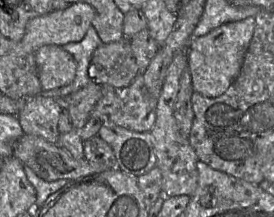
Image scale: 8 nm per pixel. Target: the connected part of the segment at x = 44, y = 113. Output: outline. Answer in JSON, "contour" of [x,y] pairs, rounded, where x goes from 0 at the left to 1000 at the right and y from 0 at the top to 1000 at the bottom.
{"contour":[[[135,438],[95,456],[58,530],[88,618],[128,622],[208,664],[219,608],[212,558],[230,507],[204,456]]]}

